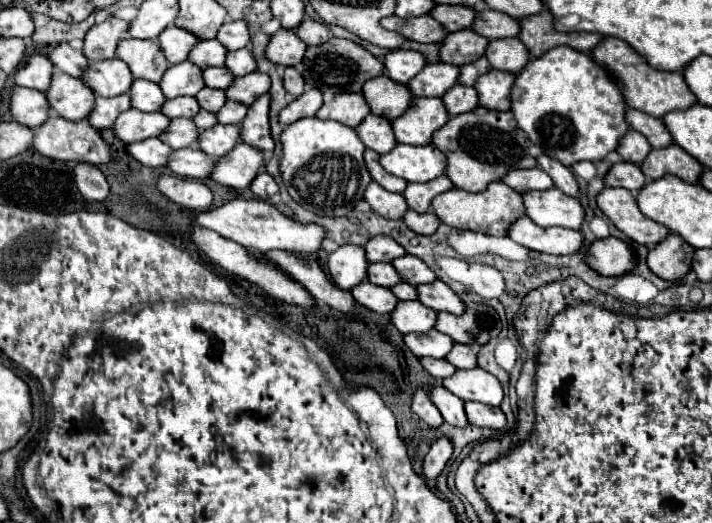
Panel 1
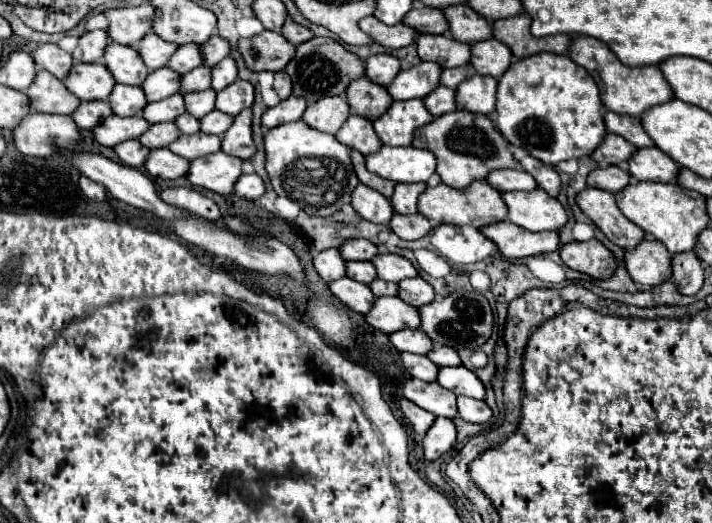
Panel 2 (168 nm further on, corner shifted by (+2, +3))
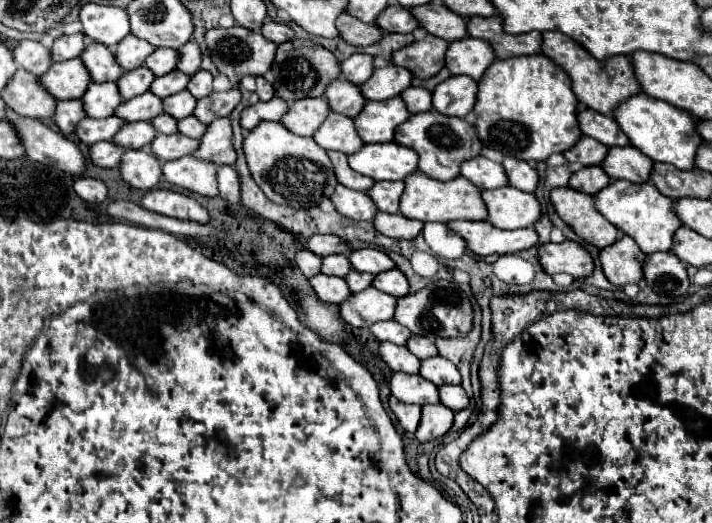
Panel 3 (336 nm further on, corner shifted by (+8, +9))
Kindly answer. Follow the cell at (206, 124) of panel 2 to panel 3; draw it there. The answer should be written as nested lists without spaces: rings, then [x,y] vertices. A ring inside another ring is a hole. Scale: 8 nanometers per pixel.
[[[189,115],[189,117],[185,117],[185,119],[179,121],[179,133],[187,135],[187,137],[199,139],[199,137],[203,137],[205,129],[207,129],[207,125],[203,125],[195,115]]]

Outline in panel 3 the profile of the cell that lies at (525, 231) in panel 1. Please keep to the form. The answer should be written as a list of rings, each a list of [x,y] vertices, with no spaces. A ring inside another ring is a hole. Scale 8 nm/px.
[[[449,221],[447,223],[457,235],[467,241],[467,249],[479,257],[485,255],[509,255],[529,247],[535,247],[539,235],[533,227],[527,229],[495,229],[489,221]]]

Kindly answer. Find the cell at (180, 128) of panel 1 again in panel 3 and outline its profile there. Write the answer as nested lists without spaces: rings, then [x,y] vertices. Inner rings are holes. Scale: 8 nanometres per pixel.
[[[151,121],[141,123],[125,123],[119,133],[113,137],[117,145],[123,145],[127,149],[143,149],[155,139],[155,129],[151,129]]]

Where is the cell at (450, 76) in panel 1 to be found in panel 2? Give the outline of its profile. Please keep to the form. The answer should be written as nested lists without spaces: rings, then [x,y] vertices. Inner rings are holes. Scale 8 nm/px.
[[[419,63],[415,67],[399,71],[385,89],[393,101],[423,99],[439,85],[439,73],[441,67],[437,67],[435,63]]]

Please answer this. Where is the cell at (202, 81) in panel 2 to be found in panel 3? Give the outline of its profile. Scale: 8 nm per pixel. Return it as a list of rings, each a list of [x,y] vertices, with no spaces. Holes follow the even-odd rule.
[[[175,69],[175,71],[171,71],[171,73],[163,75],[163,77],[157,77],[153,81],[153,85],[151,85],[151,93],[165,99],[165,97],[169,97],[173,93],[179,93],[179,91],[187,89],[189,79],[191,77],[187,77],[187,73],[179,73],[179,69]]]

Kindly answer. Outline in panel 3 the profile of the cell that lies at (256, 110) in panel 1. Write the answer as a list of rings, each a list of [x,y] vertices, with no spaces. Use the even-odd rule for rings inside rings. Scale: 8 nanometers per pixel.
[[[229,117],[215,119],[207,127],[207,133],[201,137],[199,149],[193,155],[197,159],[207,159],[217,165],[233,165],[237,159],[237,153],[231,143],[231,137],[233,137],[231,119]]]

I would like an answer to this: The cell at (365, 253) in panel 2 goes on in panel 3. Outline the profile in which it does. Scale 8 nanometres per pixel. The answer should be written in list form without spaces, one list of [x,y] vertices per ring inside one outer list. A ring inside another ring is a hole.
[[[313,235],[307,241],[307,249],[321,257],[327,257],[333,253],[351,253],[351,247],[347,245],[347,241],[343,241],[337,235]]]

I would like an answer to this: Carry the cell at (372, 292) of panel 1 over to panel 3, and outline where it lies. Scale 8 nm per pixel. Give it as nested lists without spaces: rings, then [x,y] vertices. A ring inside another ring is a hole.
[[[319,273],[319,275],[311,277],[309,281],[311,281],[311,285],[313,285],[313,289],[315,289],[315,293],[319,295],[321,301],[341,305],[351,295],[347,281],[341,279],[341,277],[331,277],[331,275]]]

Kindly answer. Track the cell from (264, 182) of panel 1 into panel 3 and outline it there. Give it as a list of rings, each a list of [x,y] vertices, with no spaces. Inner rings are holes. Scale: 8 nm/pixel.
[[[221,165],[217,169],[217,181],[219,195],[231,203],[239,203],[239,173],[235,173],[235,167]]]

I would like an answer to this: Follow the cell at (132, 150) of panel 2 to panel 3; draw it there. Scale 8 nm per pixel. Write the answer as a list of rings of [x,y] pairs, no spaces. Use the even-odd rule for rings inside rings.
[[[101,141],[91,147],[91,161],[99,167],[117,167],[123,153],[125,149],[121,145],[115,145],[113,141]]]

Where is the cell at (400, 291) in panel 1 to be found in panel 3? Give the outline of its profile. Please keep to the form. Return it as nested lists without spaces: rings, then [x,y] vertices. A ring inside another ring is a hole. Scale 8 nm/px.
[[[351,271],[349,275],[347,275],[347,285],[351,285],[351,293],[359,293],[359,291],[363,291],[363,289],[367,289],[367,287],[371,287],[371,281],[375,279],[375,275],[371,275],[371,273],[359,273],[359,271]]]

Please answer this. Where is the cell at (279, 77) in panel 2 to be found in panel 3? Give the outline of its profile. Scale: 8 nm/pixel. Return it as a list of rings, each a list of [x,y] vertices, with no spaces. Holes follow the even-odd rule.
[[[257,77],[257,95],[259,95],[261,101],[269,101],[269,99],[273,99],[273,95],[275,95],[273,83],[267,81],[265,77]]]

